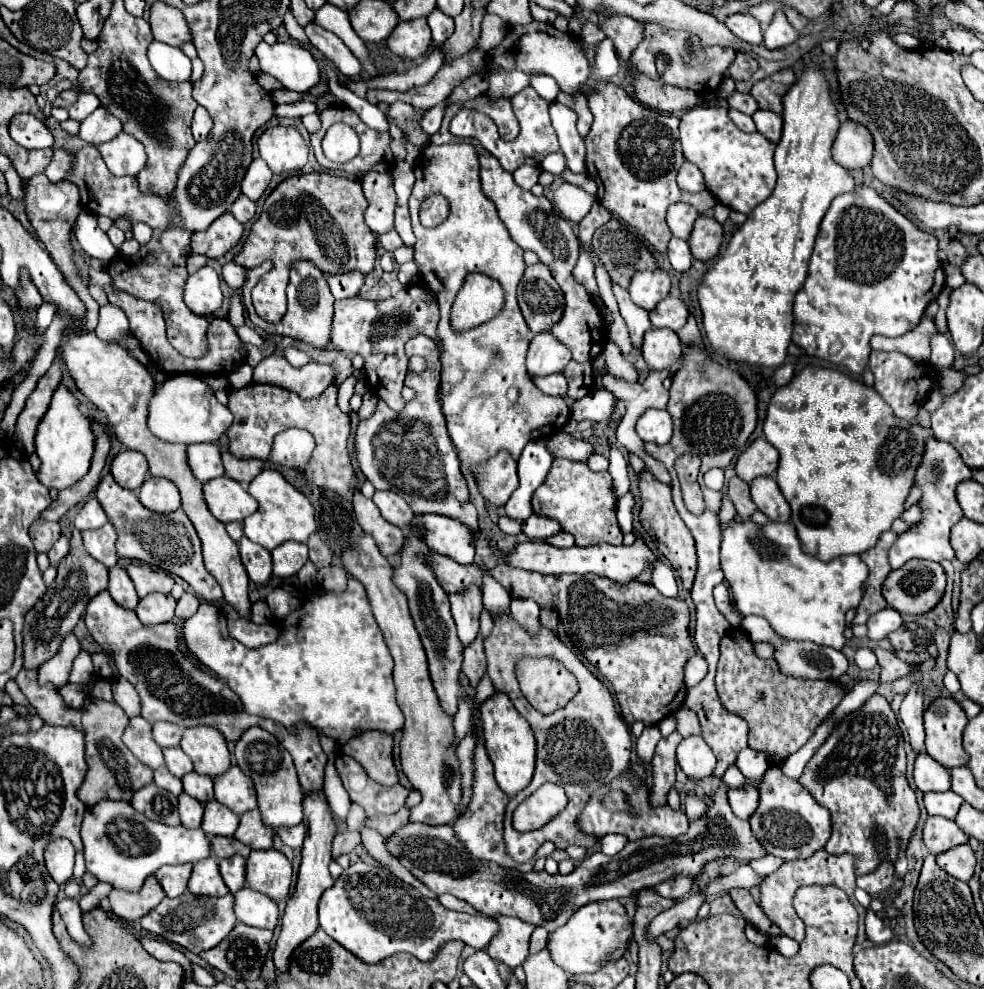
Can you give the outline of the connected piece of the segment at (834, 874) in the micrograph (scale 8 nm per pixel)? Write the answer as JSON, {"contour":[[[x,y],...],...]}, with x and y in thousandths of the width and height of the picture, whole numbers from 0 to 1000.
{"contour":[[[832,859],[828,861],[824,868],[820,870],[804,870],[804,872],[796,872],[792,876],[790,882],[782,884],[775,892],[773,892],[773,918],[775,922],[794,938],[794,942],[802,948],[814,953],[818,947],[818,935],[816,931],[811,927],[808,918],[806,918],[806,906],[810,902],[810,898],[814,896],[820,896],[820,894],[847,894],[851,898],[857,898],[859,904],[865,908],[865,912],[871,918],[873,924],[872,930],[872,943],[871,952],[879,952],[879,924],[881,919],[872,914],[867,902],[871,898],[869,894],[869,872],[871,872],[871,866],[869,863],[855,863],[855,866],[847,866],[847,863],[840,863],[838,859]]]}

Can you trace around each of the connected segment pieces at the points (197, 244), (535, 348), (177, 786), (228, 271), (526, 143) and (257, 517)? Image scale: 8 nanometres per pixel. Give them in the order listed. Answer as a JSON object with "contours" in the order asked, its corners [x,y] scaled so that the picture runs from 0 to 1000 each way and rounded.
{"contours":[[[[235,214],[223,218],[208,235],[196,235],[194,257],[206,257],[210,261],[229,259],[247,239],[247,226],[239,222]]],[[[560,334],[542,340],[536,358],[536,374],[540,380],[570,376],[580,364],[580,354],[562,340]]],[[[164,775],[164,777],[158,779],[158,793],[160,793],[162,797],[166,797],[166,799],[172,799],[172,801],[178,803],[178,805],[182,805],[182,803],[186,801],[184,789],[182,789],[180,785],[176,785],[168,775]]],[[[229,265],[227,267],[227,283],[233,287],[235,293],[245,293],[245,287],[249,285],[249,271],[239,267],[239,265]]],[[[540,87],[532,89],[529,93],[525,93],[521,97],[521,109],[523,109],[523,117],[529,125],[529,133],[527,138],[521,142],[521,144],[511,144],[507,140],[507,135],[501,135],[497,140],[489,138],[489,127],[487,127],[487,121],[485,119],[479,119],[479,140],[489,140],[491,142],[491,150],[501,156],[507,166],[515,172],[515,174],[523,174],[527,168],[532,166],[550,166],[550,162],[562,154],[568,152],[568,146],[566,146],[566,135],[560,127],[560,119],[558,119],[558,103],[552,101]]],[[[269,473],[253,489],[253,499],[257,504],[261,504],[261,508],[263,508],[261,518],[257,522],[251,522],[247,526],[247,530],[249,530],[249,542],[255,548],[265,550],[271,556],[277,556],[279,552],[284,552],[284,550],[288,550],[292,546],[312,548],[314,542],[320,538],[322,530],[320,530],[320,518],[318,518],[316,508],[302,493],[298,493],[286,481],[286,477],[282,477],[277,473]]]]}

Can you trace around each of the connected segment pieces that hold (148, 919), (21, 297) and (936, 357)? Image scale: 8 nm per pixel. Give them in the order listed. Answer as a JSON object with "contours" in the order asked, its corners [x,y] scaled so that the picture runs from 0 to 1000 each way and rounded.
{"contours":[[[[188,902],[180,908],[168,908],[160,918],[155,918],[151,924],[143,928],[143,938],[172,952],[182,954],[196,965],[202,965],[223,954],[241,934],[241,928],[237,924],[237,910],[237,904],[198,906],[194,902]]],[[[21,272],[21,288],[15,293],[20,309],[27,313],[38,313],[45,305],[37,290],[33,287],[28,275]]],[[[948,338],[945,350],[947,353],[945,359],[947,369],[954,374],[964,372],[964,369],[966,369],[971,363],[971,355],[960,338]]]]}

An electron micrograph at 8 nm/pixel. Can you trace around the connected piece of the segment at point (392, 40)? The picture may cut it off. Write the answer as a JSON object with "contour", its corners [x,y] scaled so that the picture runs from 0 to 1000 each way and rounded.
{"contour":[[[432,18],[405,22],[393,40],[395,51],[408,59],[428,59],[436,55],[438,49],[438,30]]]}

